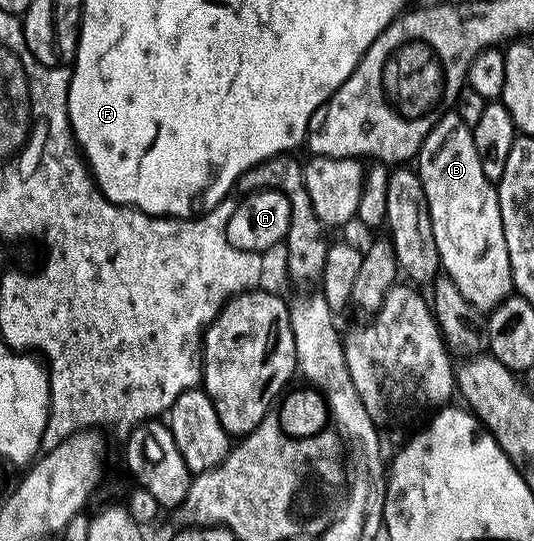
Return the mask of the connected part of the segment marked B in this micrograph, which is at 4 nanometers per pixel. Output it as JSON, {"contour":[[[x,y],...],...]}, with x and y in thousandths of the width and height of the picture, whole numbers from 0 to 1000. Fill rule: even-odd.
{"contour":[[[837,205],[835,213],[820,220],[801,255],[794,255],[779,290],[779,316],[794,344],[798,386],[809,410],[809,440],[816,440],[826,501],[854,525],[854,536],[861,536],[861,543],[897,580],[916,580],[963,540],[959,484],[951,484],[951,447],[944,447],[944,410],[936,403],[933,349],[927,335],[906,329],[882,231],[867,226],[856,205]]]}

